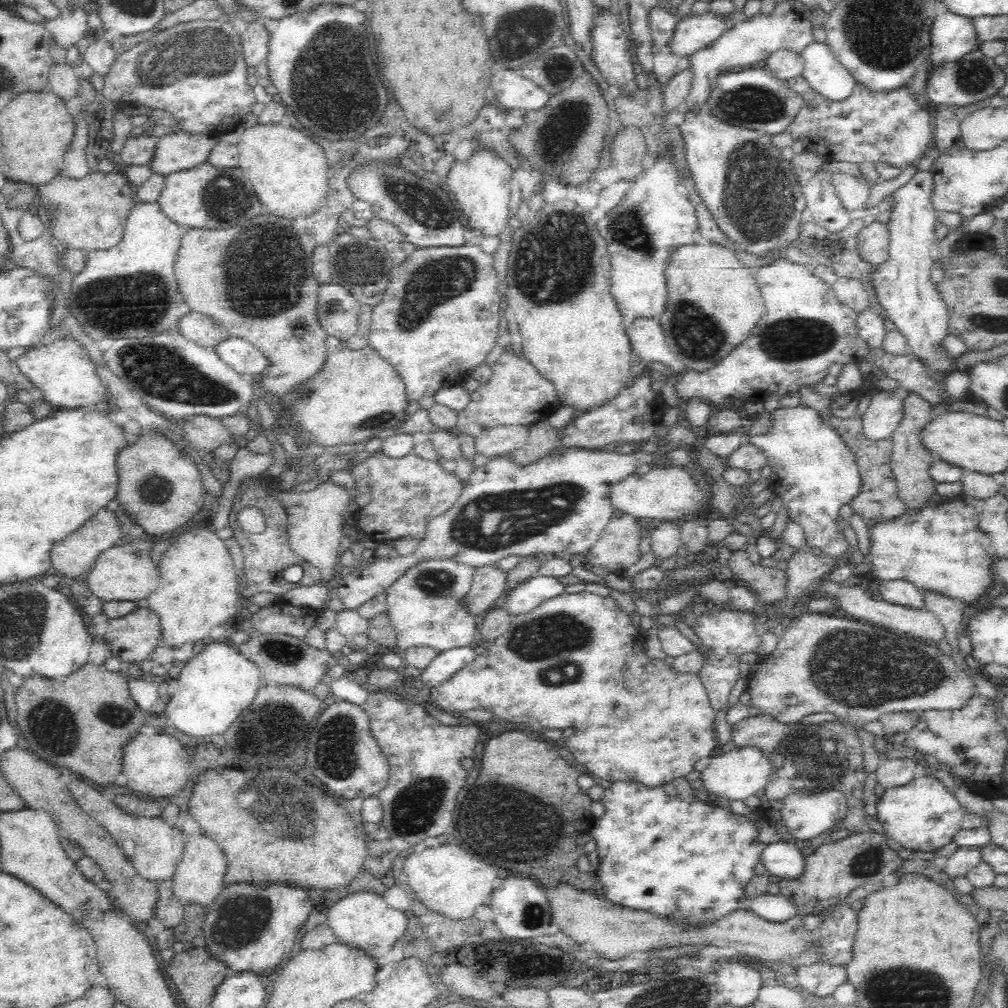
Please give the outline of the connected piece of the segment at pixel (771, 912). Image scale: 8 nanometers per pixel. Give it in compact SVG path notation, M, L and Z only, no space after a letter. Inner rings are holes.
M766 894L760 896L760 898L751 899L748 910L774 924L786 922L797 913L795 904L792 904L790 900L781 894Z

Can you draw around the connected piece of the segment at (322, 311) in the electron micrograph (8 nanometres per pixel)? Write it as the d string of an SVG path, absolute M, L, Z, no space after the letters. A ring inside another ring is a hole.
M337 282L321 284L318 294L318 317L328 334L343 343L357 330L361 302Z

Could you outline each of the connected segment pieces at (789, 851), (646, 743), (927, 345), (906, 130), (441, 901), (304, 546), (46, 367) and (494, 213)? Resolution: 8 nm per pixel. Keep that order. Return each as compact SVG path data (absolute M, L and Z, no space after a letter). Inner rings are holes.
M788 841L766 845L761 854L761 861L771 875L788 880L802 876L806 868L804 854Z
M590 592L564 593L552 598L529 610L528 612L511 616L510 628L490 644L486 651L477 656L468 666L462 668L458 674L454 674L448 682L431 688L431 702L438 708L459 715L474 708L489 709L495 713L496 718L504 721L526 724L539 731L539 727L546 728L572 728L572 735L568 740L568 748L574 754L575 760L580 764L586 764L593 777L600 779L622 780L632 779L646 785L662 784L664 781L672 780L674 777L685 776L693 770L694 764L700 758L711 757L719 751L719 742L716 733L714 718L716 711L712 708L710 695L704 686L700 673L684 671L674 665L675 658L663 653L659 656L649 656L647 649L640 644L640 632L644 632L638 625L638 617L634 614L624 612L618 606L614 598L600 596Z
M919 171L904 186L896 190L898 204L892 210L887 225L889 231L889 257L875 268L872 274L874 289L880 304L885 308L886 319L906 339L910 354L919 362L923 375L939 388L937 401L929 403L929 412L935 417L946 412L969 412L986 415L986 404L979 404L968 395L954 395L945 387L946 378L956 371L954 357L946 349L946 338L950 336L948 312L940 293L930 281L930 268L934 258L936 237L934 235L935 208L929 203L932 186L930 171Z
M802 75L786 79L786 88L802 101L798 108L798 114L786 125L785 132L792 136L794 142L800 142L804 154L811 154L822 158L823 162L850 162L850 164L872 164L878 167L879 164L887 164L900 171L908 166L916 165L918 160L925 154L926 147L933 138L930 115L922 110L916 100L908 96L905 87L894 91L870 91L858 84L854 93L844 101L830 101L823 98L816 90L808 85ZM812 102L817 106L811 110L806 106Z
M438 844L420 852L412 852L408 854L403 870L407 884L416 894L415 900L420 910L434 910L454 920L472 917L478 906L489 905L490 894L498 883L498 874L492 864L472 858L458 844Z
M324 482L314 490L297 493L296 491L278 492L278 497L286 505L289 515L289 542L293 550L305 561L316 567L321 575L322 583L328 584L338 577L342 549L340 547L340 524L347 512L348 491L332 482Z
M72 336L55 339L51 344L30 347L16 360L22 373L42 387L43 396L64 406L85 406L108 399L107 386L98 375L98 366L90 350Z
M476 144L468 158L464 160L456 158L450 164L446 178L442 182L457 202L461 212L467 216L471 228L482 230L484 235L498 236L508 226L513 173L511 164L501 156L499 148Z

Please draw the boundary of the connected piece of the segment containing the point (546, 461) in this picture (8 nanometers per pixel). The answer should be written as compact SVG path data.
M566 447L554 450L544 453L535 461L530 461L525 465L516 463L512 456L506 453L489 457L486 464L476 467L470 476L463 480L463 489L452 507L426 524L426 532L422 540L418 540L412 552L391 559L376 559L354 570L340 580L339 587L334 590L333 596L338 596L345 608L358 608L376 593L386 591L410 568L422 562L430 562L430 560L451 560L468 567L478 568L496 564L510 554L516 554L521 558L535 557L542 553L560 556L562 552L569 555L586 555L594 544L598 543L602 531L616 510L610 497L614 484L626 480L626 477L634 474L637 466L652 462L652 458L654 454L642 453L639 450L631 454L620 454L592 447Z

